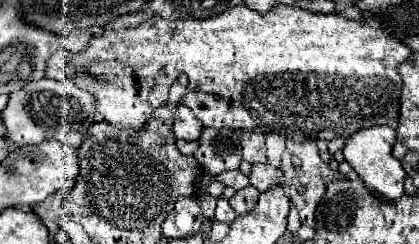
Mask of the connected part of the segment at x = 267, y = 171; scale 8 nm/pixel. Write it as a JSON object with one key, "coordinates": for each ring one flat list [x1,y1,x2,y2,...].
{"coordinates":[[266,163,252,165,250,185,254,185,258,191,266,191,274,185,282,185,282,171,274,169,272,165,266,165]]}

